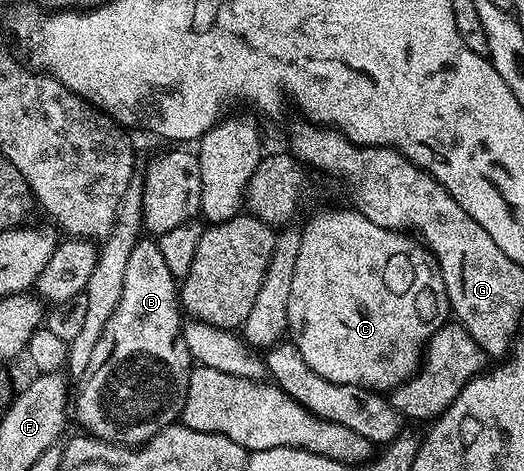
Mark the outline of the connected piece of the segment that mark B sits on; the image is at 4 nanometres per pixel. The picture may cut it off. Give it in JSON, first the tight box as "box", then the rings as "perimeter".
{"box":[75,237,191,447],"perimeter":[[[141,237],[131,257],[123,278],[123,291],[102,336],[92,350],[91,361],[86,372],[76,380],[75,407],[80,430],[94,439],[102,439],[123,447],[143,445],[151,437],[178,422],[181,409],[185,406],[185,394],[189,384],[191,360],[185,344],[183,311],[179,306],[179,283],[174,279],[156,238]]]}

